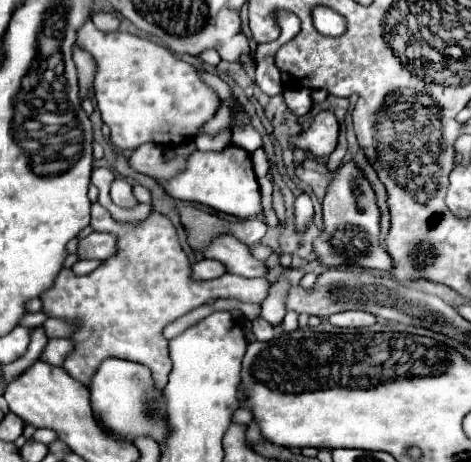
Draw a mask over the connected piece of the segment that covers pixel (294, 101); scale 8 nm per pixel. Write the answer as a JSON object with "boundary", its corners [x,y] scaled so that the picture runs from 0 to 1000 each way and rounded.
{"boundary":[[[611,193],[611,197],[603,197],[599,206],[603,206],[603,214],[607,214],[611,236],[616,236],[628,253],[641,253],[641,249],[650,249],[650,245],[658,240],[658,232],[662,232],[662,210],[658,210],[658,201],[662,201],[662,197],[654,197],[654,193]]]}

